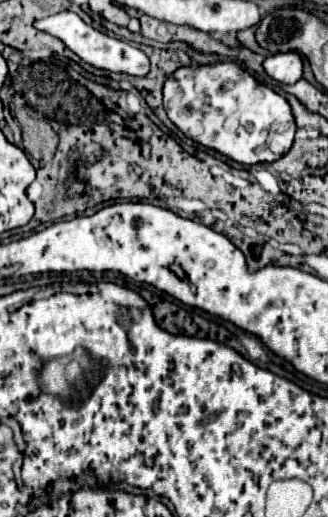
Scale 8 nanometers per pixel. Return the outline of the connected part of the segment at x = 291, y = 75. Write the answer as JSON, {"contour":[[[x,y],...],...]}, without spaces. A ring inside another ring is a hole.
{"contour":[[[296,52],[268,56],[262,66],[264,72],[280,84],[296,84],[302,78],[302,60]]]}

